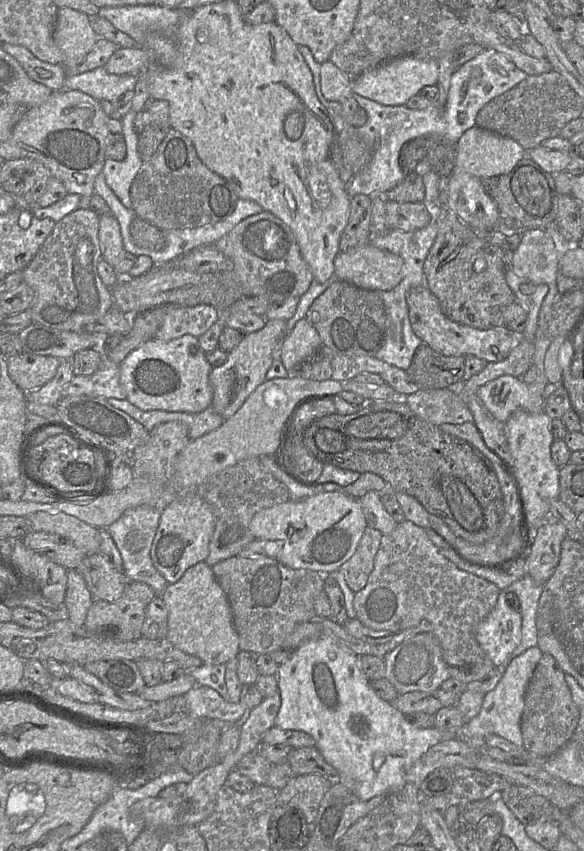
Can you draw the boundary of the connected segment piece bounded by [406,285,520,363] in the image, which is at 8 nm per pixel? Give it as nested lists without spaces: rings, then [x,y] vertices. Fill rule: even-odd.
[[[426,285],[410,289],[406,300],[409,320],[414,333],[423,343],[444,356],[473,355],[488,363],[500,362],[509,355],[520,337],[505,329],[479,330],[450,320],[443,313],[437,297]]]

